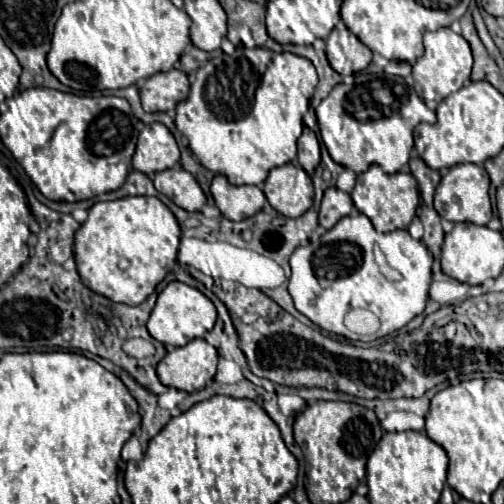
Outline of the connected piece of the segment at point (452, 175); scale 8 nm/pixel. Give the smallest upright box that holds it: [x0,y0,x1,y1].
[434,164,492,224]

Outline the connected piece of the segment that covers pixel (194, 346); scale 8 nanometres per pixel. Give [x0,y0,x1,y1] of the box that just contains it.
[158,338,216,392]

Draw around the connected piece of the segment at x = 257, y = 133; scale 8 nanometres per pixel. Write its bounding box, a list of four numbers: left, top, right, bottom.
[176,48,318,184]

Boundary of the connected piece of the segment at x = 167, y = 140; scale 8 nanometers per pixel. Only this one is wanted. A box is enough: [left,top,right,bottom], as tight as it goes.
[132,124,180,174]

